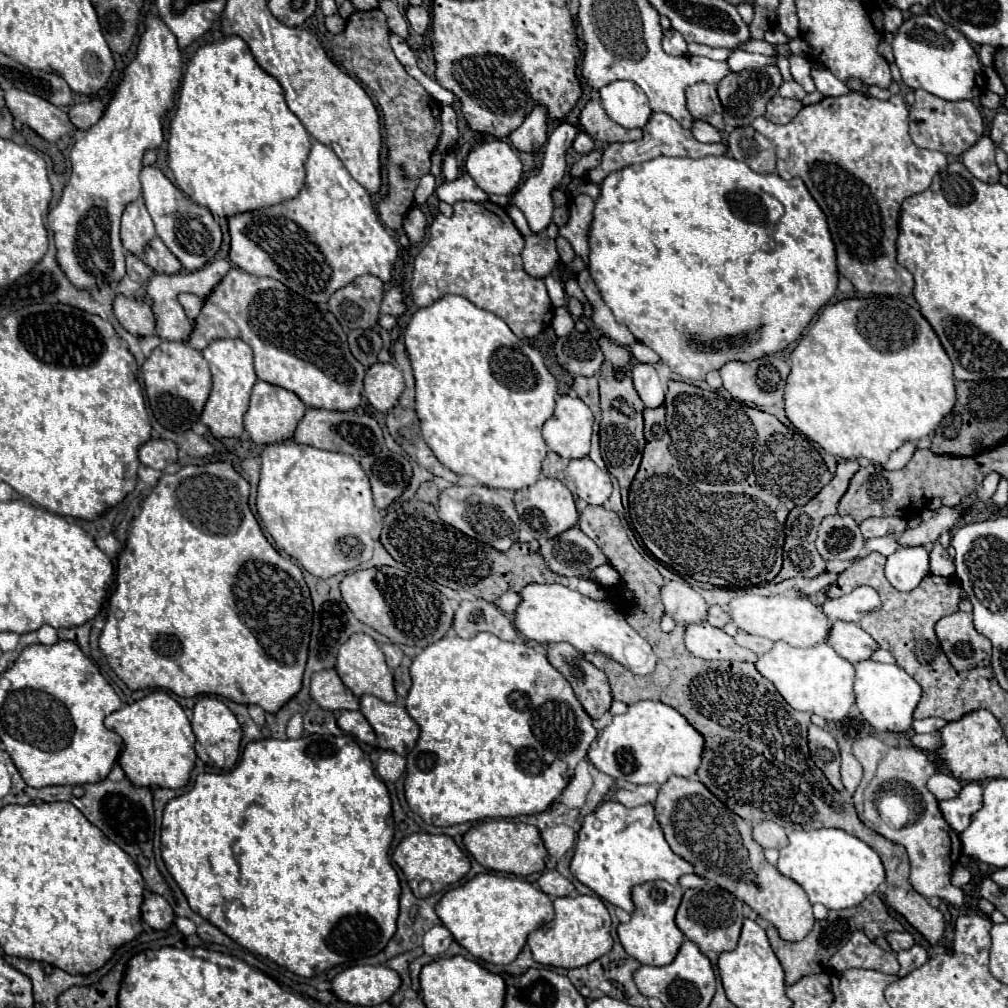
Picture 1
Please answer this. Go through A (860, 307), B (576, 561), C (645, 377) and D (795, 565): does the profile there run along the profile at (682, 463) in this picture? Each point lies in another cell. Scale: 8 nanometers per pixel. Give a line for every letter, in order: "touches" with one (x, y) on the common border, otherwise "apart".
A: touches (808, 438)
B: apart
C: touches (665, 393)
D: touches (787, 518)

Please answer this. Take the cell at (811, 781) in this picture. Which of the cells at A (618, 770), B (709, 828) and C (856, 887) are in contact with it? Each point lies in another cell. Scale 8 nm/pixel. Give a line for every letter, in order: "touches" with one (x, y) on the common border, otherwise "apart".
A: touches (684, 718)
B: touches (722, 802)
C: touches (854, 836)

